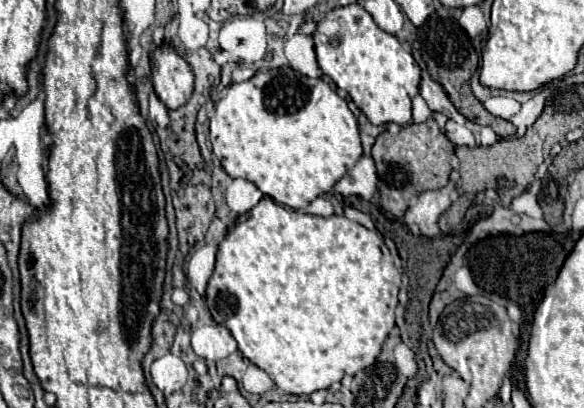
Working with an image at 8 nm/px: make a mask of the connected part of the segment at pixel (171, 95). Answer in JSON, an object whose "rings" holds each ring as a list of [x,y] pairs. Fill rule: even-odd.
{"rings":[[[157,47],[151,53],[151,71],[155,71],[153,89],[167,109],[183,107],[193,93],[193,71],[189,63],[169,47]]]}

